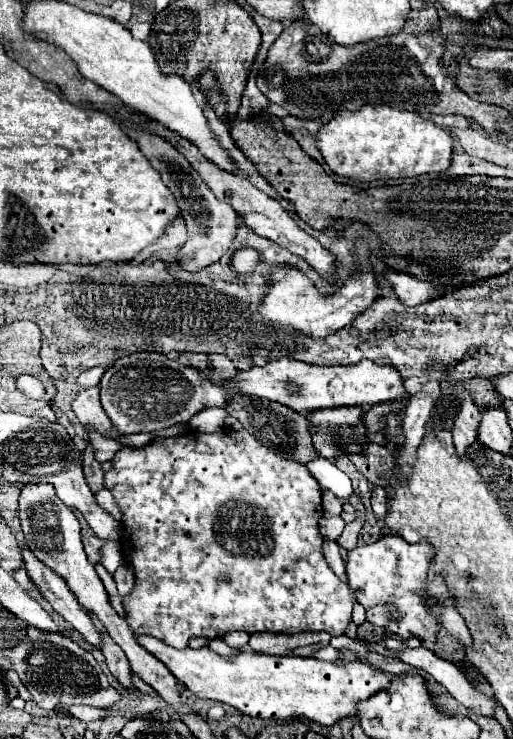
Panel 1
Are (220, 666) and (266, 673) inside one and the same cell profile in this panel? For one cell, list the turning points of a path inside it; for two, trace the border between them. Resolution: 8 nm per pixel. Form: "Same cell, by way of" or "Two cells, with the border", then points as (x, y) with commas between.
Same cell, by way of (243, 673)

